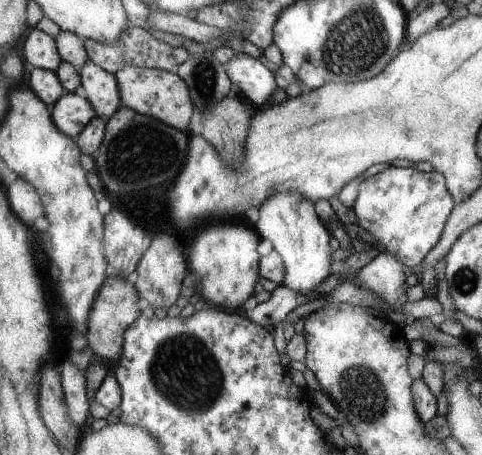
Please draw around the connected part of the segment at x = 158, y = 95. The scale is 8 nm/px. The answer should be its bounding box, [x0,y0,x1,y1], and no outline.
[117,66,193,129]

